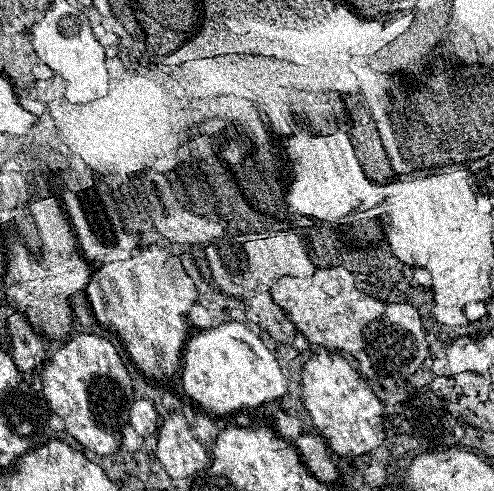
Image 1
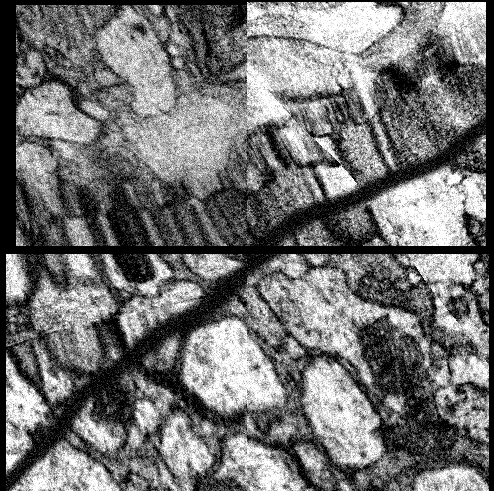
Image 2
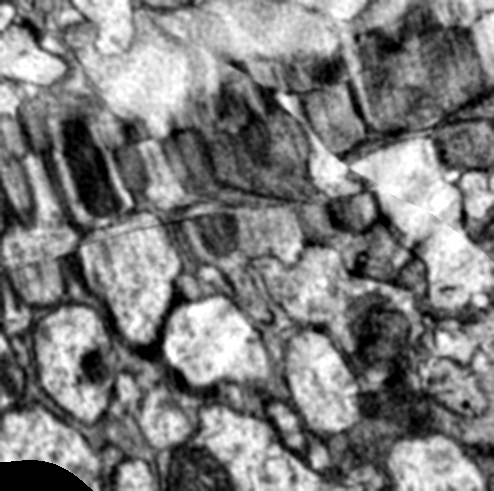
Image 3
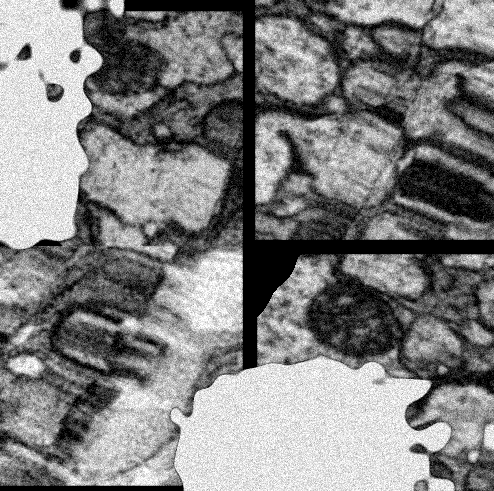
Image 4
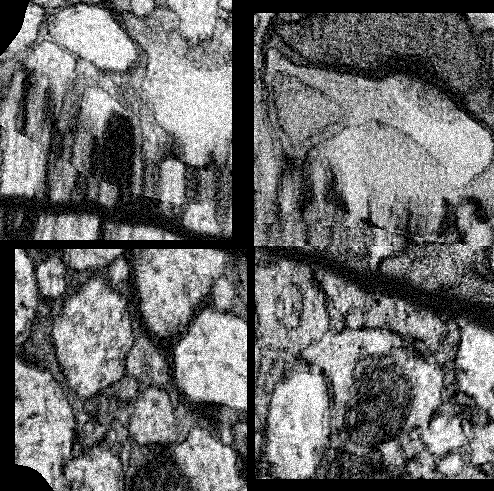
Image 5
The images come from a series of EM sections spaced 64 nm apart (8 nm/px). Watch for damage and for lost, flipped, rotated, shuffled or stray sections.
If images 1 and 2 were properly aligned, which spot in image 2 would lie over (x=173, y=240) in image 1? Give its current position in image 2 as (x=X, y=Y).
(x=207, y=278)

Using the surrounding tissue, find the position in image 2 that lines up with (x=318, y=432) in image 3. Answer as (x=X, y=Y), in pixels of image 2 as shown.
(x=340, y=467)

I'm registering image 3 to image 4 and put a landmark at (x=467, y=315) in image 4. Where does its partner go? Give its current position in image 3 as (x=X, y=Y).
(x=121, y=415)

